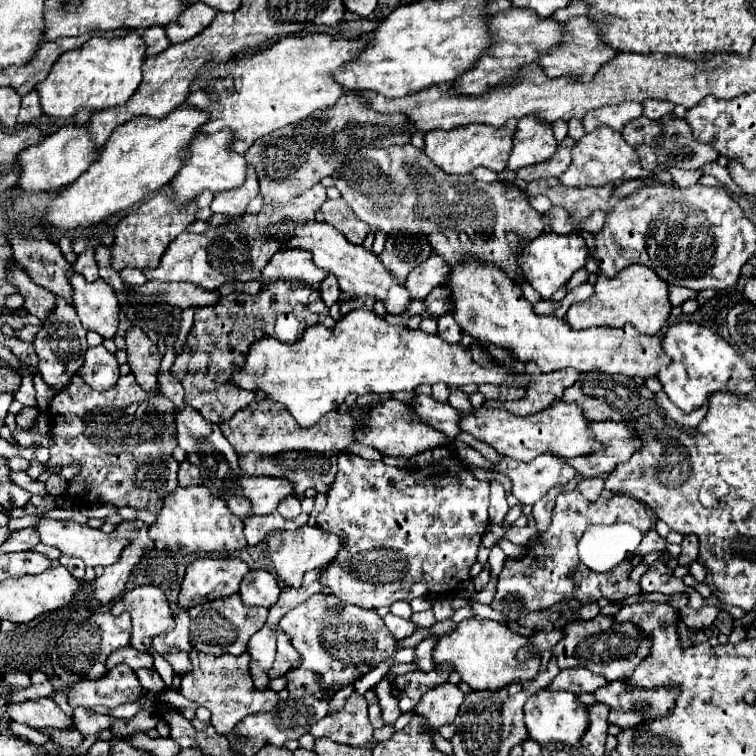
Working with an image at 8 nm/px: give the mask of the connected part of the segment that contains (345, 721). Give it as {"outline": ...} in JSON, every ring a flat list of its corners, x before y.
{"outline":[[353,693,347,697,341,711,325,715,309,731,313,737,327,737,335,743,365,747,373,743,373,727,367,715,367,701,363,695]]}

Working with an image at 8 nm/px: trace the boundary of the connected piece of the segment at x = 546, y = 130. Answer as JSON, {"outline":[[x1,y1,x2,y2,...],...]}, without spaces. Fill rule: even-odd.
{"outline":[[523,117,513,135,513,149,509,155,509,169,521,169,547,161,557,149,551,125,535,121,535,117]]}

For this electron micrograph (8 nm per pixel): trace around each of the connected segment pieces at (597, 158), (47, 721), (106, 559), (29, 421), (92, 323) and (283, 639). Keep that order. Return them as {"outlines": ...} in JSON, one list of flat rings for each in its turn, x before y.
{"outlines":[[[599,125,595,131,585,133,573,147,571,147,571,165,569,169,559,177,559,181,563,185,571,185,571,187,601,187,607,183,621,183,621,181,629,181,629,179,637,179,641,177,641,165,639,165,639,157,635,153,635,149,631,145,627,145,627,141,621,137,619,131,607,127,607,125]],[[43,697,39,701,21,701,21,703,9,703,7,713,13,721,35,727,35,729,67,729,71,725,71,719,53,703,51,697]],[[41,517,39,523,35,525,37,535,41,539,41,543,57,547,63,555,71,555,71,557,79,557,85,561,87,567,107,567,111,563,115,563,119,559,119,553,123,551,123,547,127,547,127,539,119,539,119,537,111,537,99,529,91,529,87,525,81,525,77,521,71,519,49,519,49,517]],[[23,407,21,413,17,415,17,427,19,429,29,429,35,421,35,417,39,415,39,409,37,407]],[[67,271,67,279,73,287,73,305,83,327,111,339,119,325,119,303,113,287,101,279,87,283,77,271]],[[277,629,275,635,277,635,277,657,275,657,273,667,269,669,269,679,277,679,277,677,285,675,293,665,299,663,299,655,291,647,287,635,281,629]]]}

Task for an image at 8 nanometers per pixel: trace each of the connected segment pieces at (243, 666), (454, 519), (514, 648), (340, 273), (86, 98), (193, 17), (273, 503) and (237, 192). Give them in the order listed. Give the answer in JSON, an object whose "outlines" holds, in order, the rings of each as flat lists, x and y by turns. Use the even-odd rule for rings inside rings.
{"outlines":[[[193,649,189,653,189,659,191,659,193,669,191,669,191,673,183,675,181,693,187,699,197,701,199,705,203,705,211,711,211,725,221,735,227,735,245,715,271,711,279,701,275,691,255,691,251,675,249,675,249,653,247,651,239,657,235,657,235,655,213,657,213,655,205,655,205,653]],[[357,455,339,457,339,473,327,491,327,505,317,515,317,525,323,531,343,537,343,549,339,549,335,561,327,565,319,579,325,593,329,589,331,595,347,605,379,609,415,597,451,595,461,581,469,579,469,569,477,561,477,547,487,529,491,483,479,481,473,471,455,457,457,455,447,455,425,469,387,467]],[[465,619,449,635,441,635,433,649,437,665,451,665,471,689,499,689,513,681,533,679,539,669,539,653,529,657,529,663,517,661,517,651,527,647,527,639,513,633,507,625,489,619]],[[283,221,279,227,271,227,269,229,269,237,281,237,281,235,287,235,283,239,283,245,287,249,303,249,307,253,311,253,311,261,319,267,319,269,325,269,329,273,333,273,339,281,339,287,341,291,347,295,347,297,365,297,365,295,371,295,375,297,377,301,381,301,385,305,385,309,393,315,397,313,403,313,411,301,407,289,403,285,397,283,397,279,387,273,387,269,381,265,381,261,377,259,377,255,373,251,365,251,361,245,353,245,349,243,343,233,339,233,335,227,327,225,327,223,317,223,317,221,311,221,307,225,301,225,301,227,295,227,295,229,289,229,287,221]],[[129,31,127,37,91,37,83,47,63,53,55,61,49,77,35,87,41,97,43,113,67,119,75,115,77,107,101,111,123,105,141,83,145,49,147,47,139,31]],[[201,1,189,5,183,15,179,17,179,21,173,21,171,25,165,27,167,37,171,39,171,43,181,43,187,41,195,35,199,35,217,15,215,9,211,9,209,5,203,5]],[[241,475,239,487,243,497,249,501,255,515,267,515,277,509,277,503,293,493,289,481,279,477,253,477]],[[249,167,247,179,241,187,231,189,231,191,223,191,223,193,215,193,215,199,211,203,211,211,223,213,223,215,243,215,245,207,249,205,249,201,257,193,259,193,259,181,257,181,255,169]]]}

